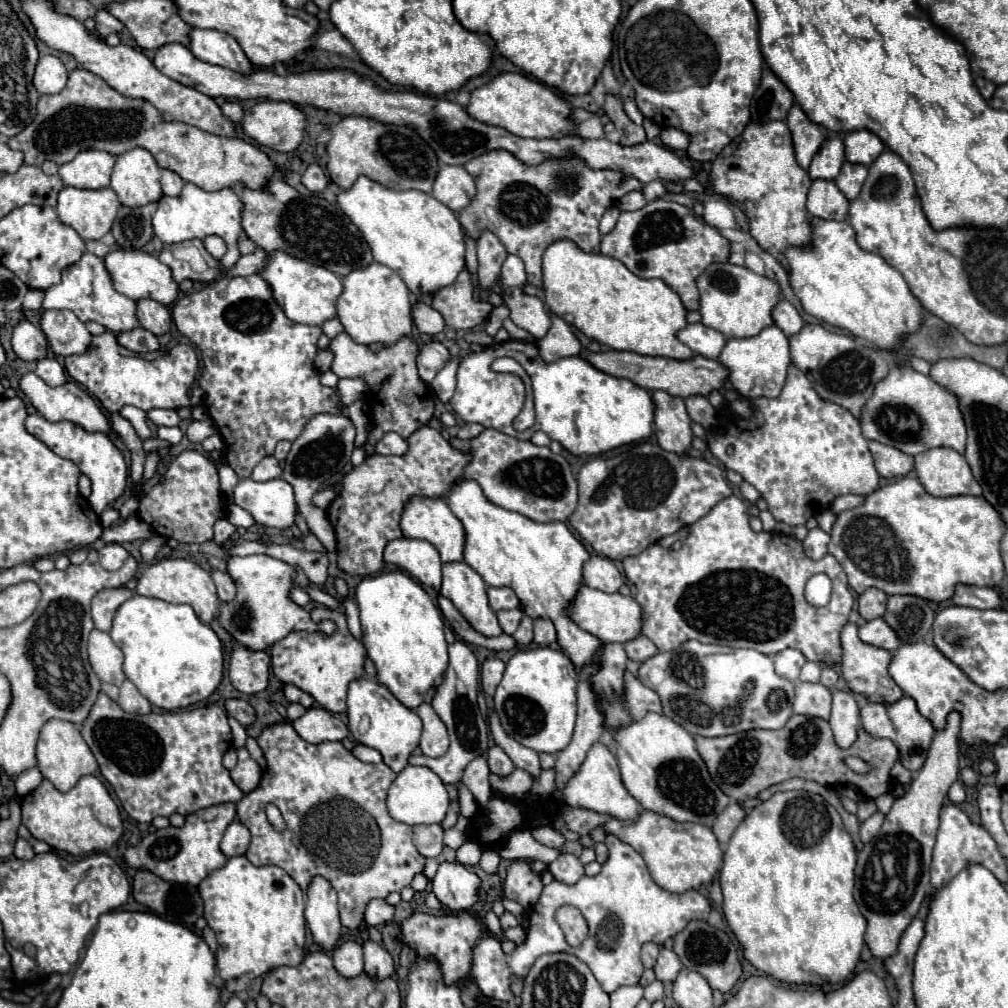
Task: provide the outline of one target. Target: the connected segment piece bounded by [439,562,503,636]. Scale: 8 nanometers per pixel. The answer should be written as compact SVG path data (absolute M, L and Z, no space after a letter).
M465 562L443 564L441 596L449 598L465 620L483 636L501 636L503 630L487 602L487 584Z

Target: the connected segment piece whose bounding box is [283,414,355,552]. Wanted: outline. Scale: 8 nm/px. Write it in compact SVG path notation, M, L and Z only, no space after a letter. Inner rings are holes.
M317 414L301 432L301 436L293 442L291 452L287 454L283 478L295 488L295 500L299 506L299 514L307 520L309 530L321 540L327 552L335 552L335 532L325 514L319 514L319 508L313 506L311 498L319 490L319 486L333 474L341 472L351 458L355 440L355 426L347 416L333 414Z

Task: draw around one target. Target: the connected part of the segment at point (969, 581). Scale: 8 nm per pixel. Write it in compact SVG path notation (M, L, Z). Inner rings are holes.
M897 478L891 484L885 484L881 488L877 488L873 494L867 496L865 504L861 508L855 510L845 510L837 516L837 522L833 524L831 530L831 542L829 542L829 554L837 558L837 562L843 566L849 586L857 592L863 594L867 588L879 588L883 590L887 596L895 596L895 594L911 594L911 596L919 596L923 600L931 600L931 602L945 602L951 600L955 596L955 586L957 584L967 584L967 586L987 586L987 588L999 588L1003 578L1005 578L1005 566L999 554L999 540L1003 538L1007 530L1007 524L1003 522L1001 514L983 498L983 496L949 496L949 498L935 498L931 494L925 492L925 488L921 486L921 482L917 478Z

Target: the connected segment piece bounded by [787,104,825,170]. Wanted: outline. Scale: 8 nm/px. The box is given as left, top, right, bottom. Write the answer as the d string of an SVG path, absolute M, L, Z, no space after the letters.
M795 104L789 110L787 116L787 126L791 130L791 138L793 138L793 148L795 148L795 158L799 162L801 168L809 168L811 158L817 154L817 150L821 148L821 144L825 142L825 134L823 128L809 122L809 118L805 116L805 112L799 108L799 104Z

